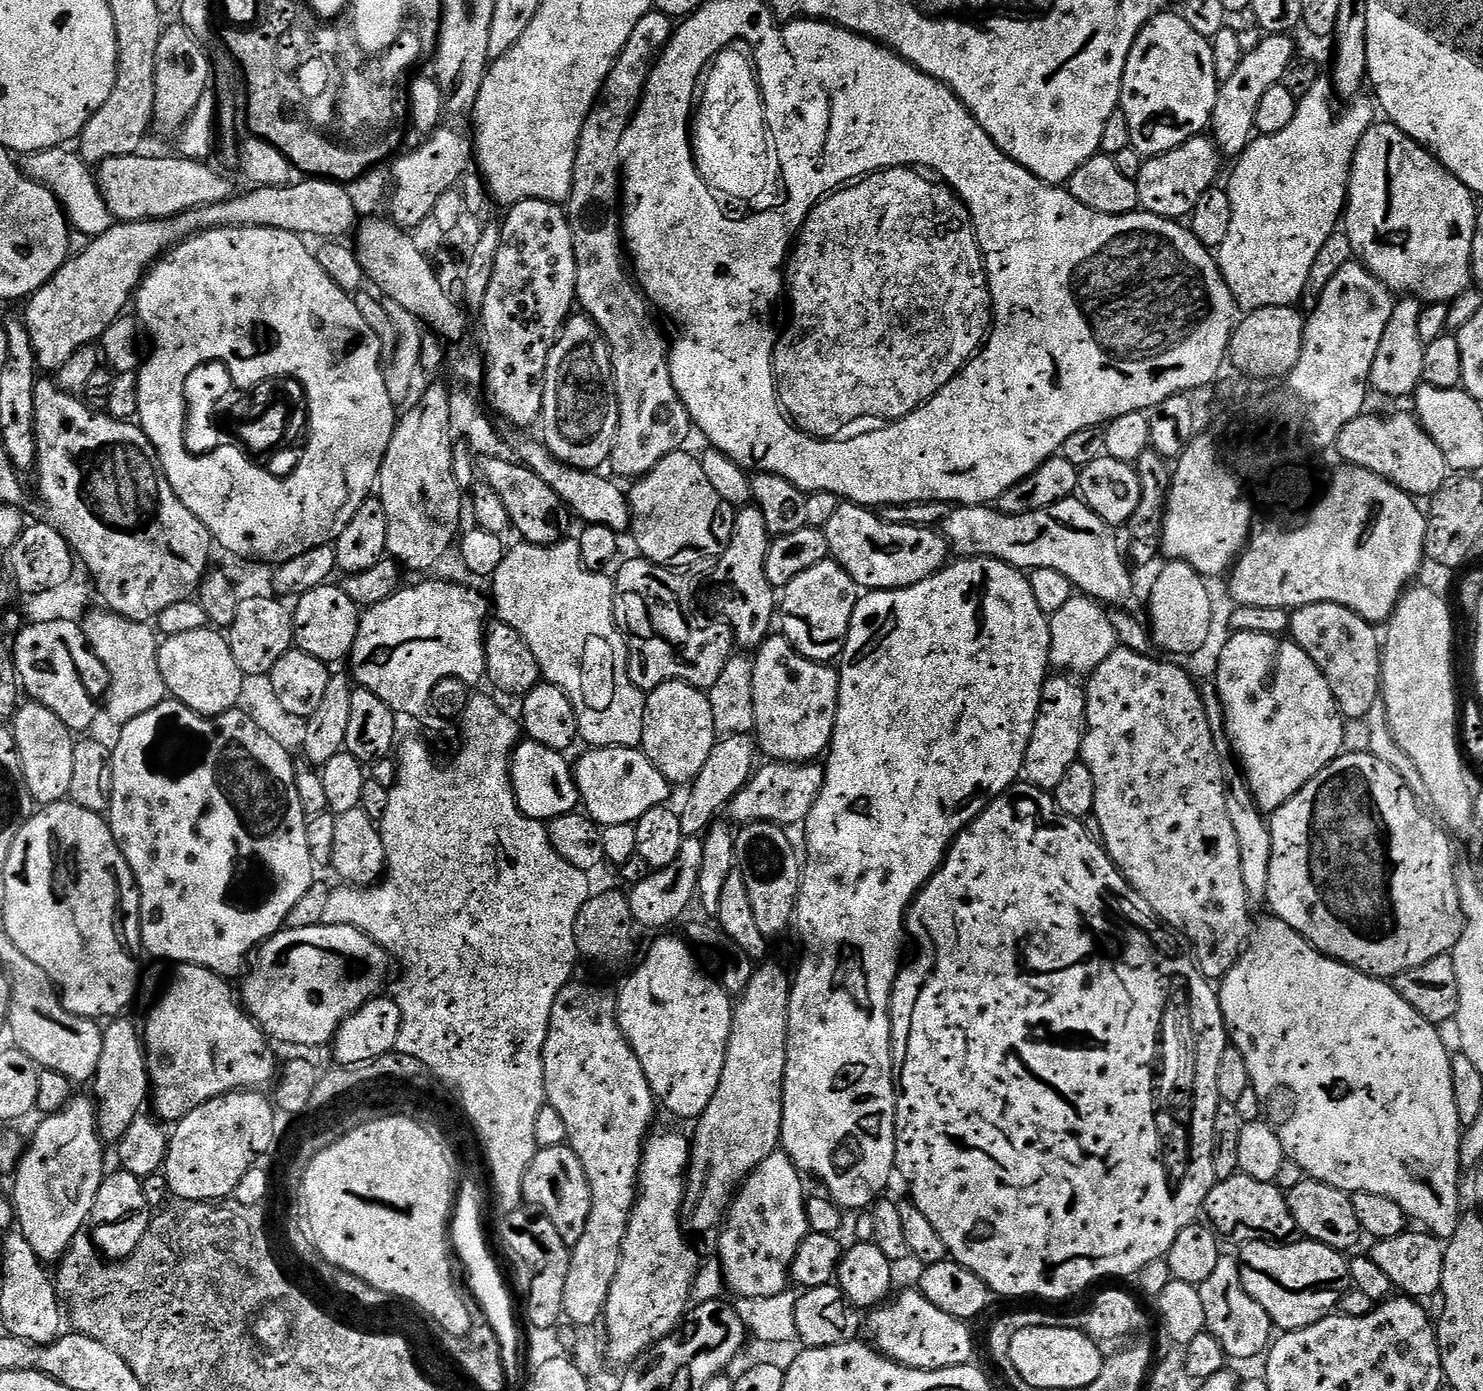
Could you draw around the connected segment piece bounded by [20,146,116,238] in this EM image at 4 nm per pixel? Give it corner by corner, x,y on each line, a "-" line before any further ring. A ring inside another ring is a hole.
66,146
47,148
45,151
29,152
21,161
25,176
45,185
55,194
61,207
68,217
71,227
88,236
95,238
110,230
116,223
115,216
110,211
104,198
103,189
91,165
85,163
77,151

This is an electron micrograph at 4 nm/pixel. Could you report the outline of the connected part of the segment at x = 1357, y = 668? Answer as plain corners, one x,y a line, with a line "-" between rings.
1318,602
1302,606
1291,613
1292,627
1290,636
1301,650
1324,671
1324,675
1335,685
1337,701
1347,719
1354,721
1362,718
1382,700
1384,686
1384,649
1382,636
1376,633
1377,625
1371,620
1362,618
1354,610
1334,602

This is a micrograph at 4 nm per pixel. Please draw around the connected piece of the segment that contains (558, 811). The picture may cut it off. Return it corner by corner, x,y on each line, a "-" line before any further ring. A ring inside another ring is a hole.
525,739
512,753
512,784
520,809
532,820
551,822
581,807
579,786
573,761
562,752
555,752
538,742

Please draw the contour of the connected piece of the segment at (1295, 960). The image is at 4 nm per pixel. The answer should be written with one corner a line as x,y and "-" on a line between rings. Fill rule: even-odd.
1276,922
1256,945
1241,956
1240,961
1231,968
1222,981
1219,989
1220,1005
1224,1008
1225,1017
1240,1036
1248,1039
1252,1052
1260,1064
1252,1064
1251,1075
1254,1084
1260,1087
1262,1095
1268,1099
1268,1116
1284,1143
1285,1153
1296,1159
1300,1168
1305,1168
1311,1179
1329,1184
1340,1191
1349,1194
1369,1192
1375,1196
1385,1196
1403,1205
1409,1215
1416,1221
1421,1220
1425,1229
1431,1230
1440,1238
1451,1238
1462,1217
1460,1210
1460,1141
1462,1139
1462,1124
1460,1128
1460,1104
1456,1101
1456,1076
1452,1073
1452,1056
1440,1037
1441,1029
1419,1012
1405,998
1403,991
1391,988
1384,978
1369,976
1359,968
1343,964
1330,956
1318,951
1311,941
1289,923

